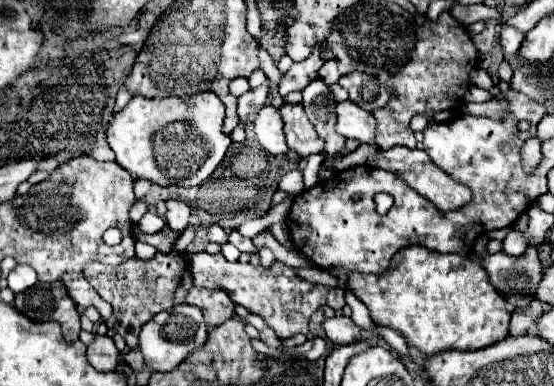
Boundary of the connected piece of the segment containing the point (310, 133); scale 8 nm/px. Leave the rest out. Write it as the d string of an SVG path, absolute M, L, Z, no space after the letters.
M283 104L279 112L285 122L285 138L289 150L297 152L299 158L307 158L311 154L325 154L325 142L309 124L301 104Z

